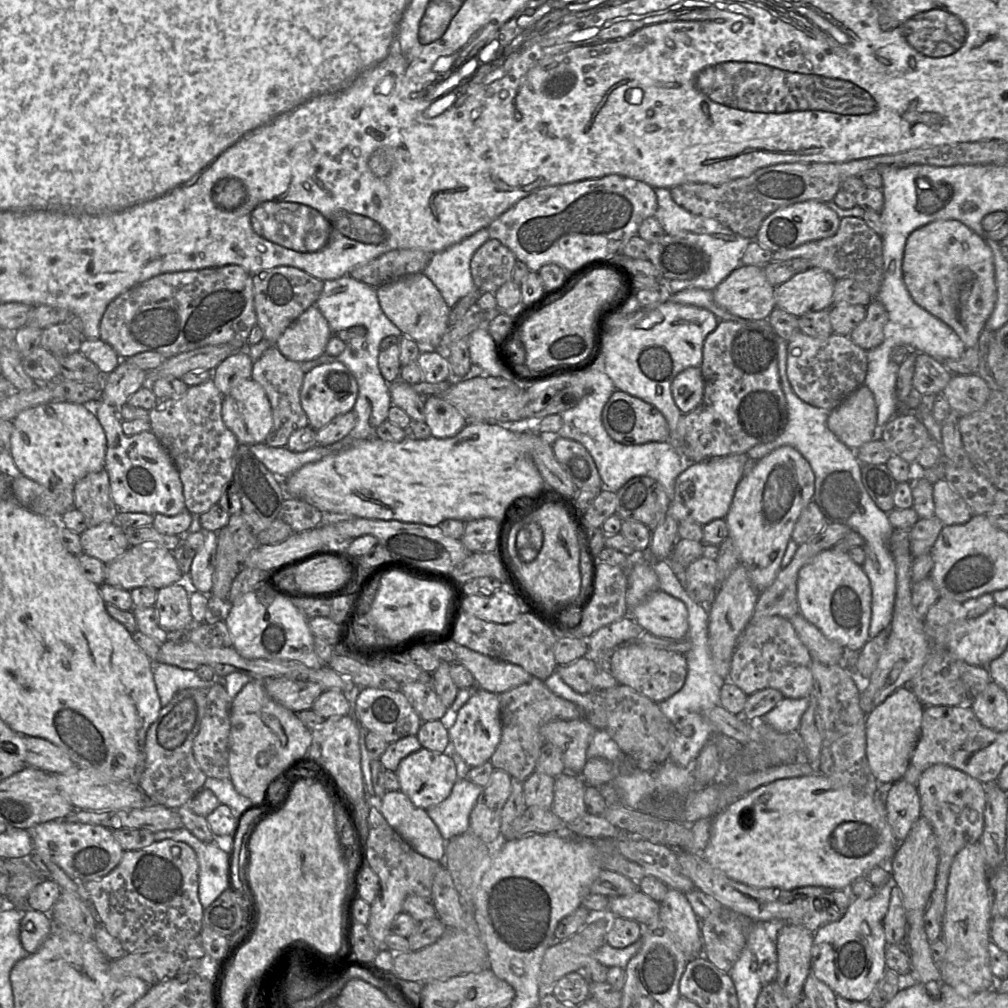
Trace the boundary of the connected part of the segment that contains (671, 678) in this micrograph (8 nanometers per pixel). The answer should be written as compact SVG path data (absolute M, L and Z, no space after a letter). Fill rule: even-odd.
M624 643L615 648L605 667L618 684L628 686L657 703L668 699L682 688L688 669L685 654L635 643Z

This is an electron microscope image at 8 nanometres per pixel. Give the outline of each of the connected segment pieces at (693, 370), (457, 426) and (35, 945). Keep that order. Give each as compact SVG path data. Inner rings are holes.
M688 367L671 384L675 404L683 414L693 411L704 396L704 378L700 367Z
M435 395L422 397L425 405L425 422L433 437L453 437L468 423L462 413L443 398Z
M27 907L23 911L20 922L20 941L29 953L35 953L53 929L53 921L49 914Z

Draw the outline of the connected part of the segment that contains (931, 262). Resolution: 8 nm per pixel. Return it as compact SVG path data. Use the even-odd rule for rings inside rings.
M938 220L914 230L907 238L902 261L904 283L913 300L950 326L966 348L976 347L997 300L993 253L985 239L959 220Z

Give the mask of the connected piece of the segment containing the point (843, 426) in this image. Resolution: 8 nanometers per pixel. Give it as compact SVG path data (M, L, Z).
M861 385L830 411L827 426L843 444L854 451L876 438L879 430L872 391Z

